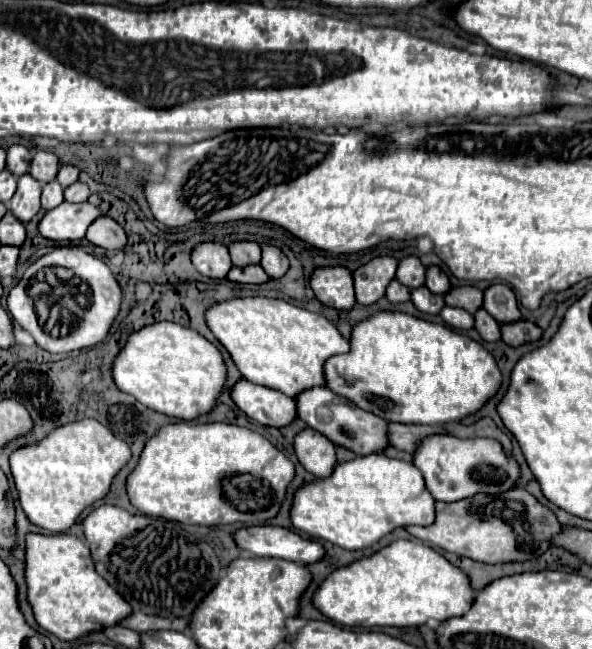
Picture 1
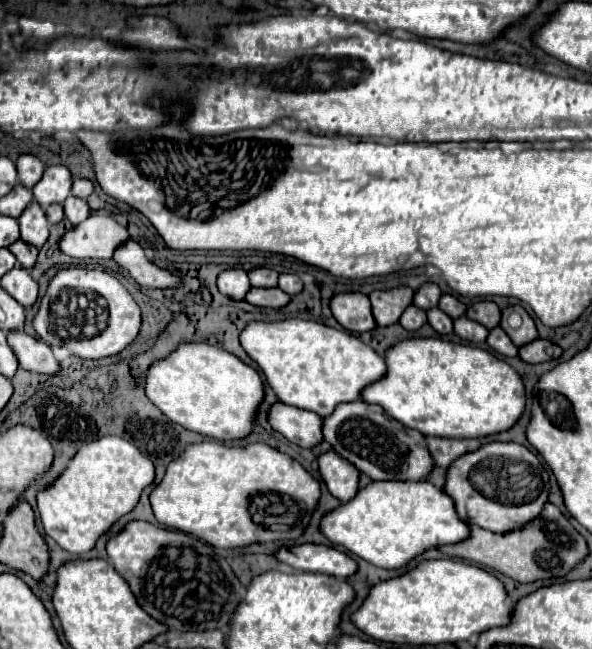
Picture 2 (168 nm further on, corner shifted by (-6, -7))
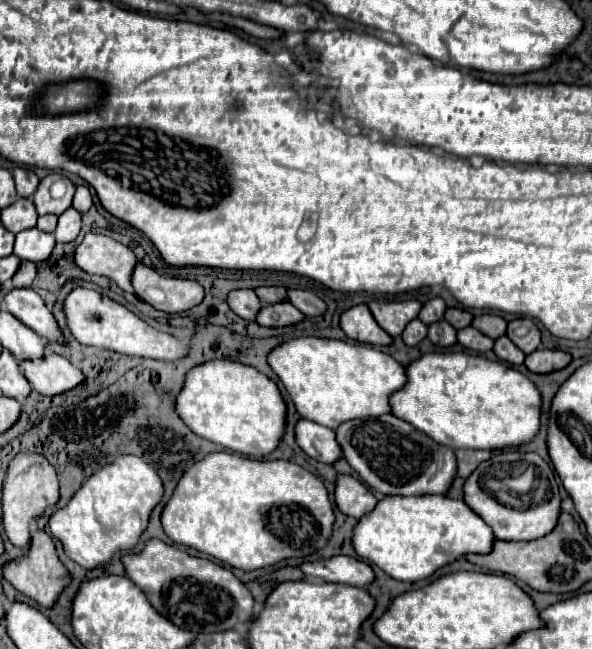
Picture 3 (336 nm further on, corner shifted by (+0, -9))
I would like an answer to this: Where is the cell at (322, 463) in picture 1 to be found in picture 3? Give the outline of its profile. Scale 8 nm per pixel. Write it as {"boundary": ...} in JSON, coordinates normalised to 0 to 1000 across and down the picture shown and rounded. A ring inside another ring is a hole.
{"boundary":[[[573,729],[566,738],[566,775],[583,794],[606,800],[637,775],[637,769],[606,738]]]}

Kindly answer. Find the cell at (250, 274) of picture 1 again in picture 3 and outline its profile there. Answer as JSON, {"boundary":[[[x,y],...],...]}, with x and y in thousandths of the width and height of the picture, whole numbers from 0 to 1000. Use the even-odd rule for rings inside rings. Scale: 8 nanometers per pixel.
{"boundary":[[[475,464],[475,467],[461,467],[461,470],[444,470],[434,482],[434,498],[438,501],[451,501],[451,504],[478,504],[478,501],[492,501],[508,495],[515,485],[498,476],[492,467]]]}

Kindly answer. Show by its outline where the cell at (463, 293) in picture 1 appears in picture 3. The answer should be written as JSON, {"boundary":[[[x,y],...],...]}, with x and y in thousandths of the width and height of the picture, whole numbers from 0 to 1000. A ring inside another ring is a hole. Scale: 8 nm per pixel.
{"boundary":[[[816,482],[816,485],[806,485],[796,498],[802,507],[809,507],[813,513],[819,513],[823,519],[829,522],[840,522],[846,516],[853,516],[853,504],[856,504],[856,495],[843,485],[829,485],[829,482]]]}

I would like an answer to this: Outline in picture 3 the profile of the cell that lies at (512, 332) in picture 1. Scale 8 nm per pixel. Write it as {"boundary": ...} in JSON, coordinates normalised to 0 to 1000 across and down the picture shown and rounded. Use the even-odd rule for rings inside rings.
{"boundary":[[[904,538],[887,550],[887,565],[900,575],[927,575],[938,569],[951,569],[965,556],[965,547],[944,538]]]}

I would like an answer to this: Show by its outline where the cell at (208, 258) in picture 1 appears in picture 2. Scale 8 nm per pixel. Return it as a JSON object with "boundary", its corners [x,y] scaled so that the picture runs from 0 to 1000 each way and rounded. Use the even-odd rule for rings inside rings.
{"boundary":[[[383,414],[383,418],[377,418],[370,424],[367,442],[370,442],[370,448],[380,458],[397,461],[397,464],[410,464],[417,448],[424,445],[424,436],[421,436],[414,418],[407,418],[407,414]]]}

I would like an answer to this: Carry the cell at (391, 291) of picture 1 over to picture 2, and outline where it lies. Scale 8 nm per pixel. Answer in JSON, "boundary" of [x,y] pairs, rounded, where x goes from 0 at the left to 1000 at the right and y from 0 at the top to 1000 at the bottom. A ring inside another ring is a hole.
{"boundary":[[[691,470],[684,476],[684,482],[677,485],[677,495],[674,495],[688,510],[704,510],[708,504],[715,504],[721,498],[721,482],[701,470]]]}

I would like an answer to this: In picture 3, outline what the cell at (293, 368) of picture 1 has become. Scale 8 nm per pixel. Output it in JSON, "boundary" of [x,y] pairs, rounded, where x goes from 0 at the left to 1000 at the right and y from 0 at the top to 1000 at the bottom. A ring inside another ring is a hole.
{"boundary":[[[488,522],[451,547],[451,559],[485,599],[502,636],[556,661],[566,661],[586,646],[657,636],[657,609],[684,590],[684,565],[660,547],[610,529],[583,529],[573,522]]]}

